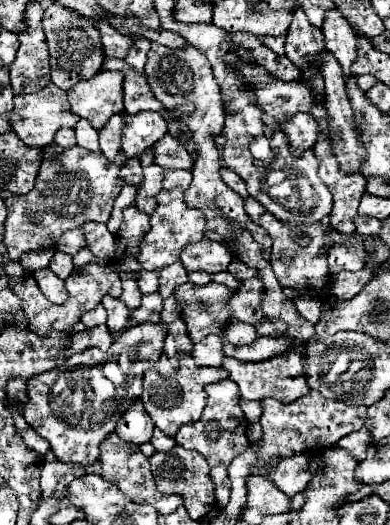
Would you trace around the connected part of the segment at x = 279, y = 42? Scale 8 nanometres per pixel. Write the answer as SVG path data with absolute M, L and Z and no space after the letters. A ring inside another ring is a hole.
M288 30L282 36L260 36L260 42L268 44L268 48L272 48L272 50L284 50L286 36L288 36Z

